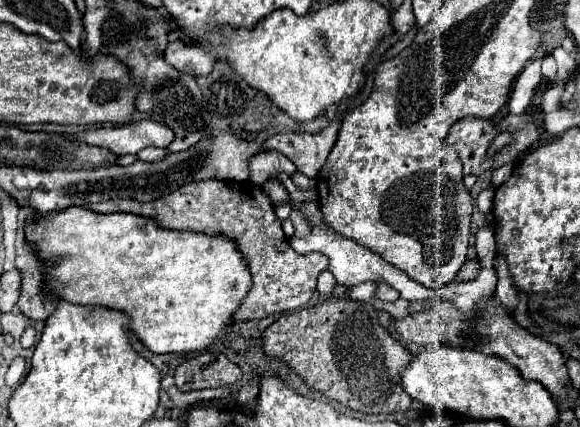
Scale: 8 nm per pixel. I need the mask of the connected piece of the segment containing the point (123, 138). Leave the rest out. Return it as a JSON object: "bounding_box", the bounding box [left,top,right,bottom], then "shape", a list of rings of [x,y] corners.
{"bounding_box":[73,120,173,156],"shape":[[[143,120],[143,122],[131,122],[127,126],[119,128],[99,128],[99,130],[87,130],[73,134],[79,142],[95,144],[95,146],[107,146],[111,152],[123,156],[123,154],[137,154],[139,150],[147,146],[159,146],[167,148],[173,142],[173,130],[165,124]]]}

